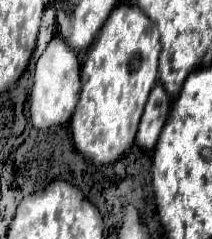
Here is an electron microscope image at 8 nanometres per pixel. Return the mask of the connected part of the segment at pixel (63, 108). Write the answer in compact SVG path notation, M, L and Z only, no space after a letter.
M53 37L35 67L35 83L31 89L31 107L29 107L33 127L49 129L49 127L65 125L75 111L79 93L81 93L79 57L61 37Z

